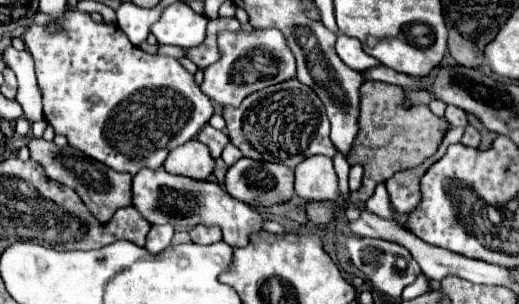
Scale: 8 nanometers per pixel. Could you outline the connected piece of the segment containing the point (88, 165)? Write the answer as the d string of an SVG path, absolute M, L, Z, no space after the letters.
M30 139L28 141L28 149L30 149L30 157L40 163L46 171L46 175L62 185L72 187L80 199L84 201L84 205L90 209L90 213L100 219L100 221L108 221L112 217L112 211L130 205L130 197L132 197L132 175L128 173L116 173L110 167L104 167L102 163L96 163L94 159L88 159L88 155L84 155L82 151L76 151L74 147L58 147L54 141L46 141L46 139Z

